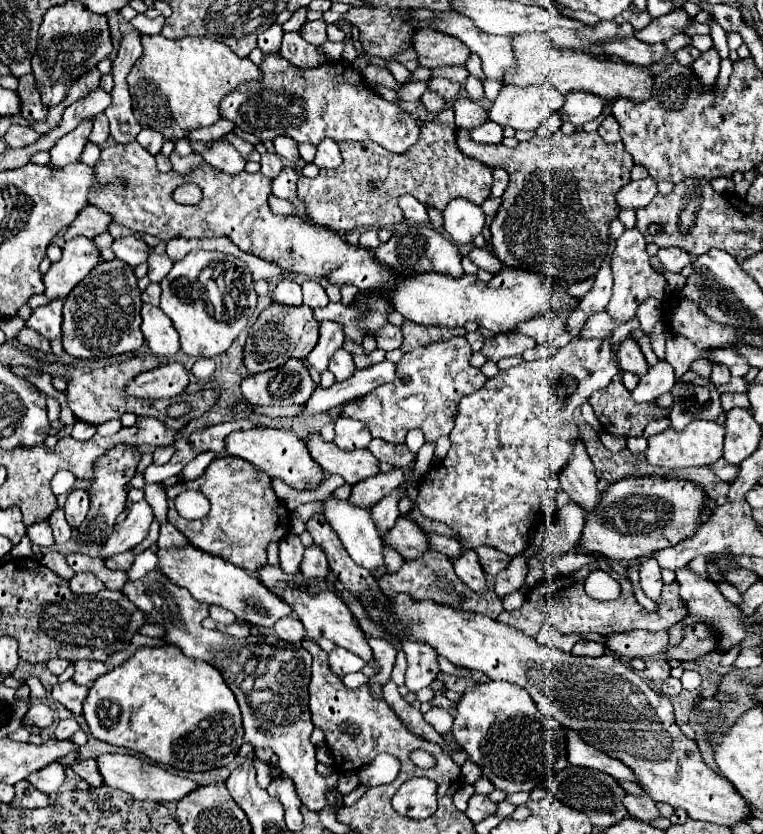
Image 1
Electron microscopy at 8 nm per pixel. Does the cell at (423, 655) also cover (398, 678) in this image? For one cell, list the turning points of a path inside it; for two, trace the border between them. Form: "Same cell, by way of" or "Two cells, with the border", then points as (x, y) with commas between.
Two cells, with the border (400, 647), (403, 651), (405, 651), (405, 654), (407, 656), (408, 666), (405, 685)

